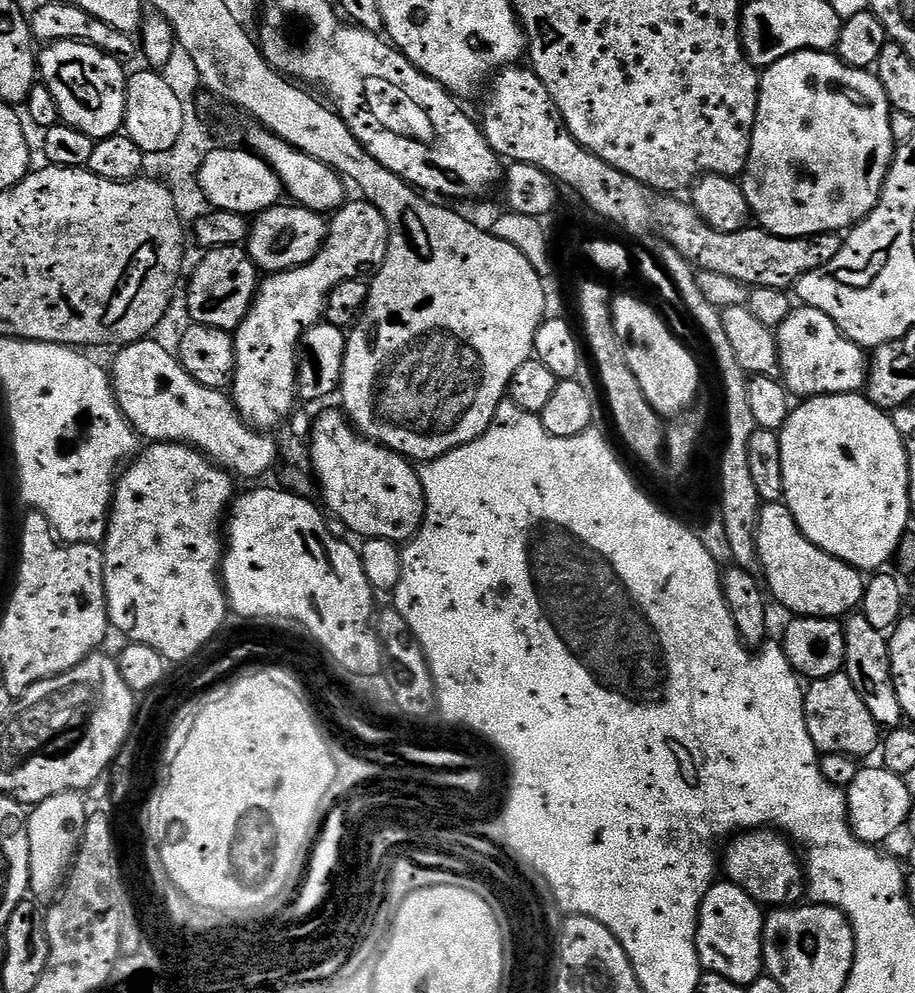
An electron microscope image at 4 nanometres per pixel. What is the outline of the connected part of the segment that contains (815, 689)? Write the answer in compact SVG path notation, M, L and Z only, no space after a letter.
M844 672L834 674L830 678L813 680L807 685L804 693L804 717L810 730L810 738L816 751L823 754L846 754L863 758L882 744L882 729L874 722L874 714L866 710L866 702L862 702L862 694L854 690L854 682Z

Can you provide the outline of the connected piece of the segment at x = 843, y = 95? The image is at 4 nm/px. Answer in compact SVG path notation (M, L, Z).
M831 51L826 52L795 52L769 68L760 72L760 97L756 121L752 131L752 145L748 155L748 164L742 173L742 187L746 194L751 215L758 219L759 227L775 236L820 236L823 232L843 233L851 229L871 214L874 206L880 200L880 192L884 188L884 180L892 168L892 158L896 154L898 142L892 133L892 103L886 98L886 90L876 76L875 71L866 68L855 68L841 60Z

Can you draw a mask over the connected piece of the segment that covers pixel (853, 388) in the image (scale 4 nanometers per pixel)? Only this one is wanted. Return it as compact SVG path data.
M793 307L775 333L780 350L782 380L793 397L856 394L867 385L870 360L865 349L846 338L834 321L822 314L822 310Z

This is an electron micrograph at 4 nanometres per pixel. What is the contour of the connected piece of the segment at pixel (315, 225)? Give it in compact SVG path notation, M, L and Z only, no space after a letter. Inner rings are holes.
M281 202L259 213L251 221L246 241L248 257L261 273L285 272L310 262L328 236L329 221L321 213L301 208L292 202Z

